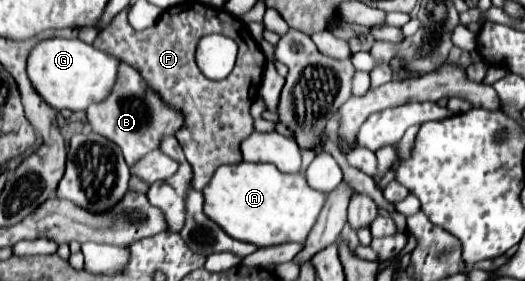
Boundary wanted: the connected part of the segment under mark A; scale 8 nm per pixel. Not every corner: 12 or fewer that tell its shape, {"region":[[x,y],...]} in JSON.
{"region":[[220,166],[204,214],[256,246],[304,244],[326,202],[302,174]]}

